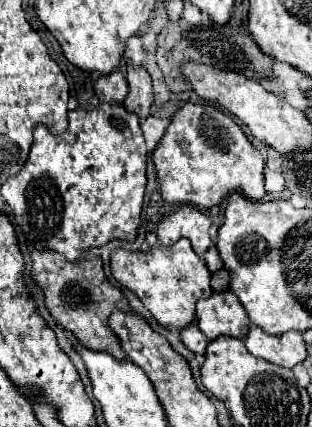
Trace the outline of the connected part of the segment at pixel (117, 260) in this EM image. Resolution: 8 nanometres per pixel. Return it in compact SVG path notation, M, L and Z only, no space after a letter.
M180 239L178 243L164 247L154 245L148 251L124 251L114 249L110 257L114 279L134 291L146 309L154 315L154 319L164 327L182 329L194 321L194 305L200 297L210 295L210 271L206 263L192 251L188 239Z

